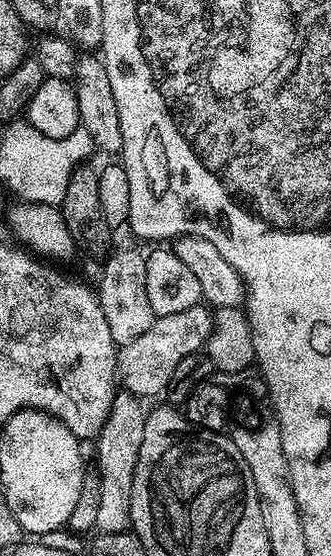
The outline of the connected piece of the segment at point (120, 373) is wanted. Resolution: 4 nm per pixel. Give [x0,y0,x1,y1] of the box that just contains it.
[117,302,211,398]

